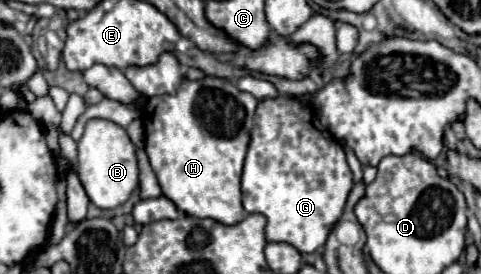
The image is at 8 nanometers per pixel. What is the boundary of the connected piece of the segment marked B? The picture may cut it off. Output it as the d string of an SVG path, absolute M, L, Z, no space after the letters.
M90 119L84 135L78 141L78 177L86 189L88 199L100 209L114 209L128 201L138 187L138 159L136 149L120 125L106 119Z

